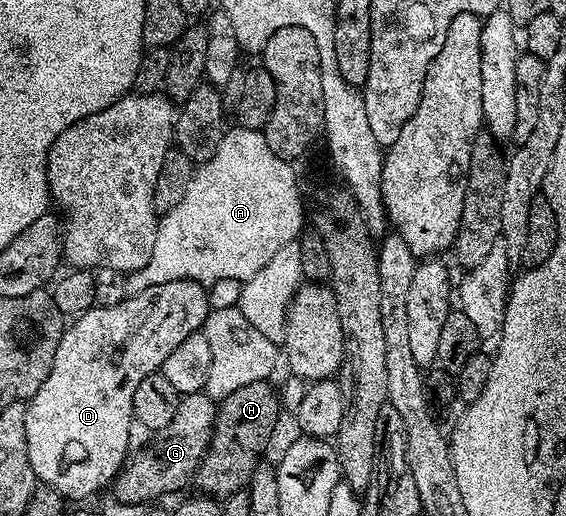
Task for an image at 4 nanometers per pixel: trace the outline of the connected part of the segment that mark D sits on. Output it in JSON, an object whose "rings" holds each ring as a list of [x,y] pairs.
{"rings":[[[167,280],[158,286],[148,286],[142,290],[130,293],[128,298],[124,298],[119,304],[110,306],[94,305],[92,310],[86,314],[78,314],[66,325],[65,332],[59,340],[59,348],[55,348],[55,364],[51,364],[51,372],[47,380],[43,380],[43,388],[35,392],[35,396],[29,399],[25,411],[27,420],[27,456],[31,460],[31,468],[35,472],[38,483],[55,488],[66,500],[72,498],[89,498],[96,490],[101,490],[110,485],[121,472],[121,467],[126,465],[127,455],[130,453],[129,433],[131,424],[135,421],[133,416],[133,401],[135,400],[135,388],[139,388],[139,380],[148,374],[156,374],[161,366],[187,340],[187,336],[198,333],[205,325],[205,318],[210,312],[208,302],[209,291],[204,285],[195,280]]]}

